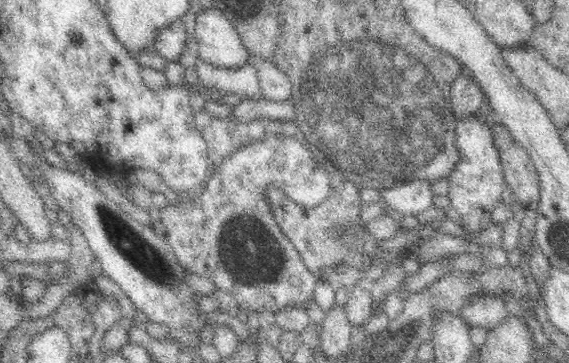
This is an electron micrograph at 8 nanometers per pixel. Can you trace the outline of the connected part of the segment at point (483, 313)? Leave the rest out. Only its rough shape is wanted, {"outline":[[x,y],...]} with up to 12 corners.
{"outline":[[474,296],[459,313],[469,328],[493,331],[508,316],[504,299]]}

